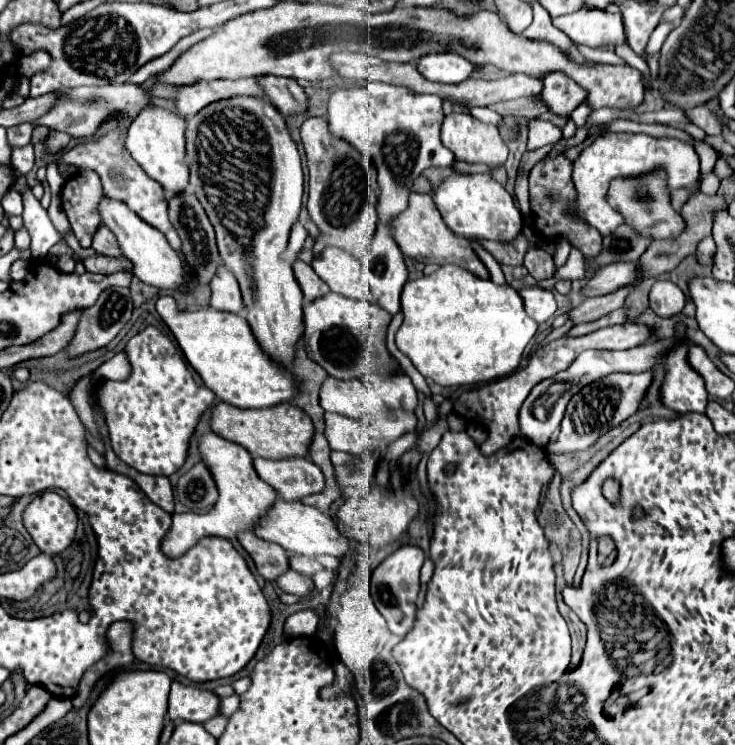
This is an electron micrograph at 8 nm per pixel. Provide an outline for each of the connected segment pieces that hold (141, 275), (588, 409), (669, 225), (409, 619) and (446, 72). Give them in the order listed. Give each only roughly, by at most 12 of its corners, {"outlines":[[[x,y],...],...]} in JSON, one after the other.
{"outlines":[[[106,195],[98,213],[134,275],[184,289],[182,259],[158,229]],[[612,373],[568,403],[556,447],[592,447],[636,413],[652,373]],[[664,169],[612,181],[606,201],[642,237],[674,239],[684,217]],[[402,545],[372,573],[370,595],[388,629],[416,621],[424,553]],[[436,53],[418,61],[428,81],[458,83],[474,65],[456,53]]]}

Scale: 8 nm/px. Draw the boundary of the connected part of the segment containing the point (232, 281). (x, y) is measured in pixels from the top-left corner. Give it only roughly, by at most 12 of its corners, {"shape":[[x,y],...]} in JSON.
{"shape":[[226,267],[216,271],[212,309],[242,313],[238,281]]}

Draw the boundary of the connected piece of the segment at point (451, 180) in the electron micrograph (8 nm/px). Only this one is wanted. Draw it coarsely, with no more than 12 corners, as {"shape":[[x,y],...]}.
{"shape":[[450,175],[434,193],[462,237],[512,243],[522,215],[490,175]]}

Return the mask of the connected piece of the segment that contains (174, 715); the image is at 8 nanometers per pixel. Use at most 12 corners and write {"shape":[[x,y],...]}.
{"shape":[[172,683],[170,719],[206,723],[220,713],[216,693]]}

